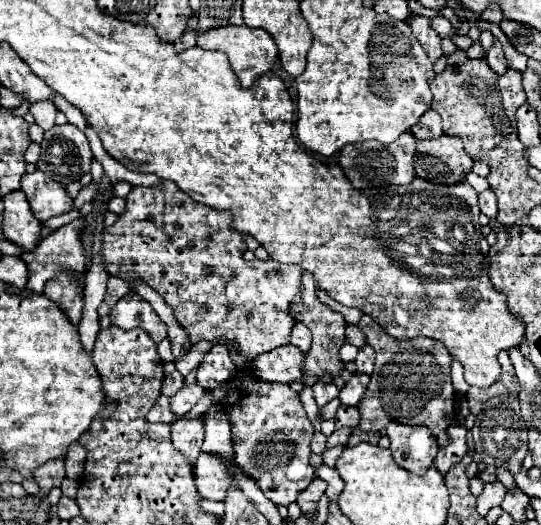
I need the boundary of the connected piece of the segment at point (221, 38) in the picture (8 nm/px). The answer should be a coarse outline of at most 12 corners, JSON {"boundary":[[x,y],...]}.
{"boundary":[[221,26],[199,32],[197,46],[221,50],[243,88],[277,60],[261,28]]}

